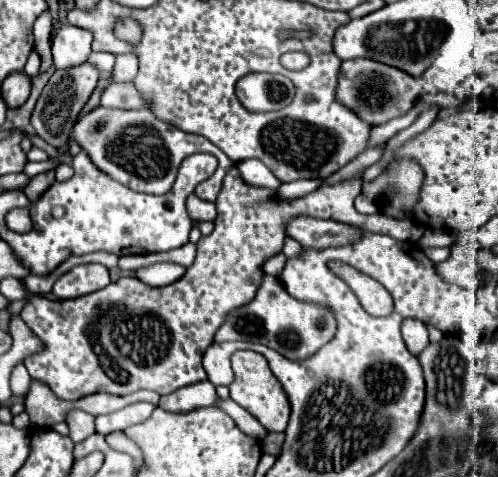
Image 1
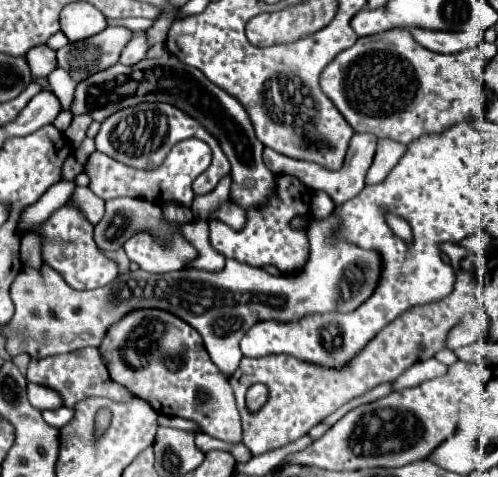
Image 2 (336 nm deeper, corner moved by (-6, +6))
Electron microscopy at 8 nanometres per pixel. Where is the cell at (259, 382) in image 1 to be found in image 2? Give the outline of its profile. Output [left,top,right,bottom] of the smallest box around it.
[230,271,482,455]

